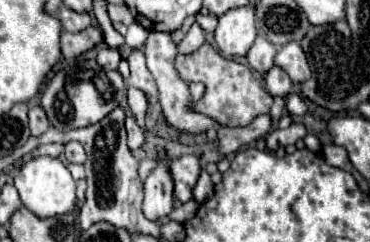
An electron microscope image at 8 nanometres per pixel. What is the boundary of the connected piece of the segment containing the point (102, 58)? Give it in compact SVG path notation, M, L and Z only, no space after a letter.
M101 47L99 53L97 53L97 63L103 67L103 69L117 69L121 61L121 55L117 49L111 49L111 47Z

